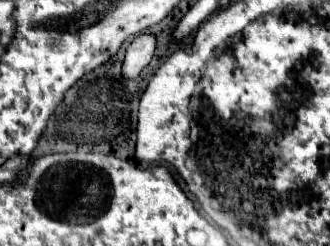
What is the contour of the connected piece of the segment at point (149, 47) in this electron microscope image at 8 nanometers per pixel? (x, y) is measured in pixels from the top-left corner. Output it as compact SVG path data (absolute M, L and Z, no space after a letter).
M140 33L126 49L124 59L124 77L138 77L138 73L150 63L156 49L156 37L148 33Z

